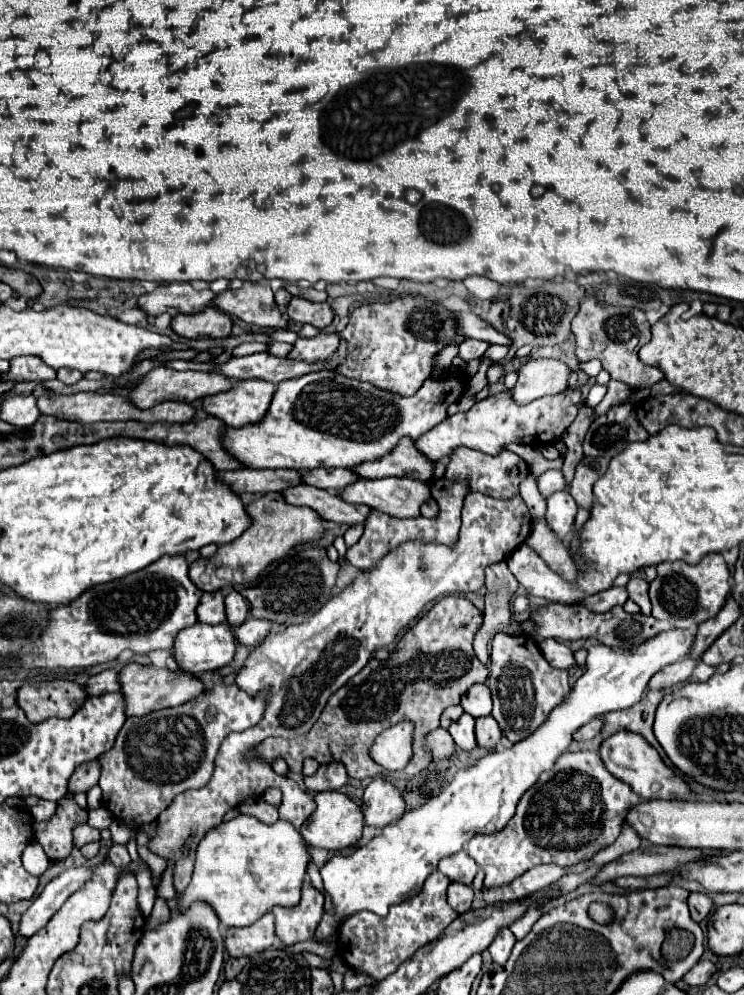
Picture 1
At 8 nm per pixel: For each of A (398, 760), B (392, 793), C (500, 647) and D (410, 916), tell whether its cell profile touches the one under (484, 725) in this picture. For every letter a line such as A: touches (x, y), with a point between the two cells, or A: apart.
A: apart
B: apart
C: touches (497, 723)
D: apart

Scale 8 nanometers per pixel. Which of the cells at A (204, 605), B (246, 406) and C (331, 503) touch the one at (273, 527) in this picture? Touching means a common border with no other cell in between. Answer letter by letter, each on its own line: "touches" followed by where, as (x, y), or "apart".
A: touches (213, 590)
B: apart
C: touches (301, 505)

